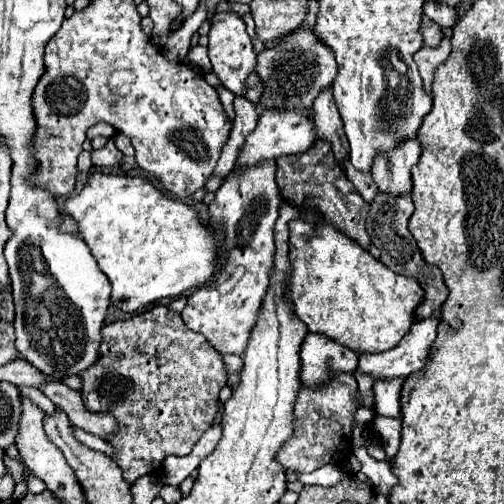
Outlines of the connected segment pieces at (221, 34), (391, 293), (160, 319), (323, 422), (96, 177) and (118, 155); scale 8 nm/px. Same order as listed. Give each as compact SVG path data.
M218 12L212 18L212 28L210 28L208 38L210 38L210 42L208 42L208 54L210 54L210 62L212 62L214 74L220 78L220 82L230 92L234 92L236 96L244 94L246 76L256 66L256 54L252 50L252 40L250 40L250 36L246 32L244 20L236 12Z
M292 220L290 224L290 278L284 290L286 302L294 304L294 314L302 320L308 332L326 334L328 338L348 346L358 354L376 354L394 348L416 322L416 308L424 300L424 290L416 280L394 274L388 266L376 260L368 250L354 244L350 238L320 220L316 226L306 220Z
M154 306L128 320L106 324L102 328L100 360L78 376L82 378L80 396L84 406L92 412L108 412L116 418L118 432L108 440L116 446L112 460L122 468L124 480L134 484L146 474L158 474L168 456L190 454L200 436L212 426L218 412L218 392L226 384L226 366L204 336L186 328L178 312L168 306Z
M340 374L334 382L324 384L318 390L310 390L306 386L300 388L298 402L294 408L294 436L282 446L278 460L284 468L294 472L314 472L326 464L344 466L348 456L352 454L352 422L358 410L356 404L358 384L354 374Z
M92 172L78 196L64 202L64 212L70 214L78 226L78 236L88 244L100 270L112 284L112 306L122 312L138 312L162 298L176 298L188 288L202 286L210 280L216 266L216 242L208 228L198 222L196 212L182 200L174 200L158 192L148 180L122 174Z
M114 136L108 138L108 142L106 142L104 148L92 152L92 162L94 162L94 166L116 166L116 164L120 164L122 158L124 158L122 152L120 152L120 150L116 148L116 144L114 144Z

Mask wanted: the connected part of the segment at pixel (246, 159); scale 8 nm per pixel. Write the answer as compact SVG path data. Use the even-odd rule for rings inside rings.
M262 112L258 118L258 126L248 134L238 158L234 170L244 170L268 160L278 160L280 156L294 156L300 152L306 152L316 140L314 134L314 122L312 116L306 112Z

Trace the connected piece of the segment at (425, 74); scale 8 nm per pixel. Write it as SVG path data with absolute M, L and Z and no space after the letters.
M448 30L448 32L444 34L438 50L422 48L422 50L418 50L416 56L414 56L414 62L416 62L418 70L420 70L422 80L424 80L424 92L428 92L428 94L430 94L430 90L432 90L430 84L432 84L434 70L436 70L440 64L444 64L444 60L446 60L448 54L450 54L450 36L452 36L452 32Z

